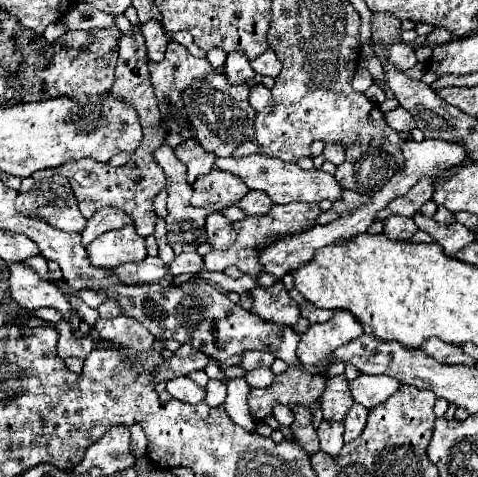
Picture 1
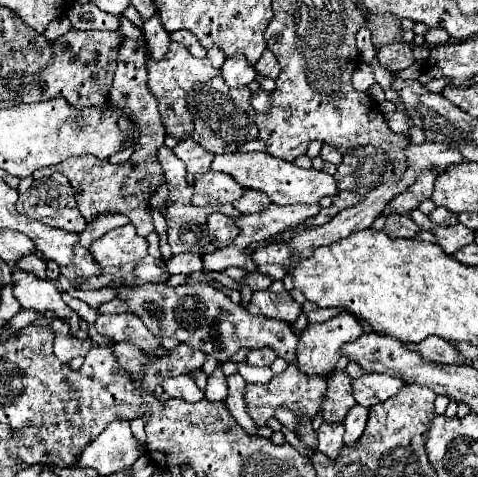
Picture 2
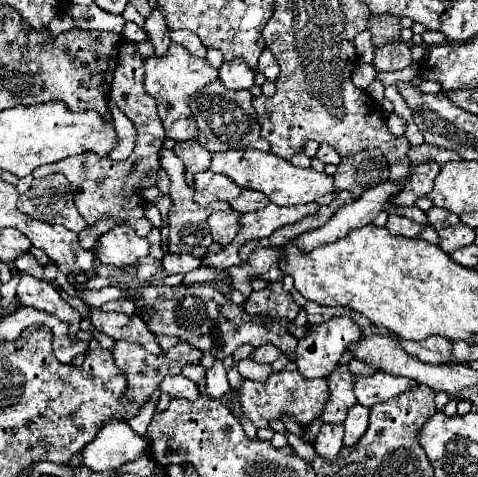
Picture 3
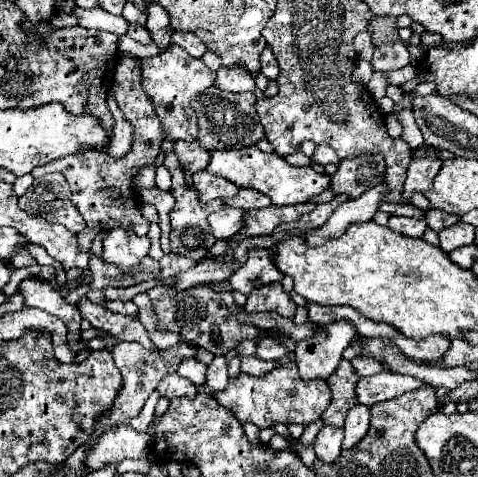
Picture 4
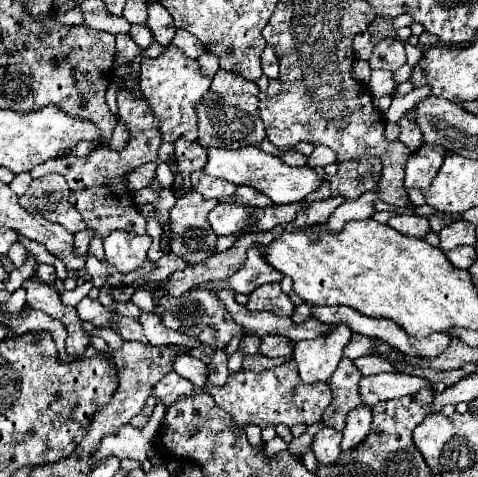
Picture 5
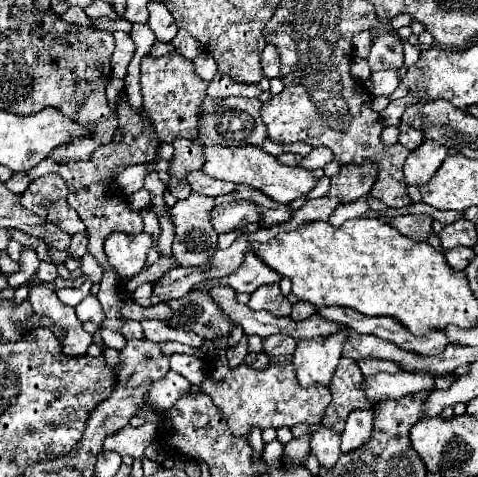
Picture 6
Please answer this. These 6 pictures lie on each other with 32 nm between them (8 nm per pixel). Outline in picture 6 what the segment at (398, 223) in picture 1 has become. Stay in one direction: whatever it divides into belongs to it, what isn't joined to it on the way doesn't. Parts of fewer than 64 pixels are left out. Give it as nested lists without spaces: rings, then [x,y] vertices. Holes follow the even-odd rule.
[[[406,214],[406,216],[394,216],[390,220],[390,226],[394,226],[400,234],[408,236],[414,242],[428,240],[432,234],[432,216],[430,214]]]

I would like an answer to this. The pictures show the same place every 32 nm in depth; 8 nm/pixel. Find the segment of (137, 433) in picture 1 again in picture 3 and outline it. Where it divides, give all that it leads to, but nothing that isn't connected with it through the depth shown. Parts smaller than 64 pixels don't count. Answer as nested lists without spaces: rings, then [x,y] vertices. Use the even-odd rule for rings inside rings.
[[[157,388],[152,393],[152,396],[150,396],[150,400],[144,404],[142,412],[140,412],[138,416],[134,416],[134,418],[130,418],[130,420],[128,420],[128,424],[130,424],[136,432],[146,434],[146,428],[148,428],[148,424],[150,424],[150,422],[152,422],[152,418],[154,418],[154,408],[156,408],[156,403],[158,402],[161,394],[161,390]]]

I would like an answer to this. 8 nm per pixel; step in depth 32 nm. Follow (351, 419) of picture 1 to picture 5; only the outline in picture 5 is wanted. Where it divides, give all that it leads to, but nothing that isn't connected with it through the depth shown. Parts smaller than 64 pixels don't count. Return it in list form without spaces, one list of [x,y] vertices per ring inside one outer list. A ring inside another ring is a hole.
[[[366,406],[354,408],[348,412],[346,418],[346,428],[344,428],[344,438],[342,438],[342,450],[352,450],[358,444],[366,440],[372,428],[372,410]]]

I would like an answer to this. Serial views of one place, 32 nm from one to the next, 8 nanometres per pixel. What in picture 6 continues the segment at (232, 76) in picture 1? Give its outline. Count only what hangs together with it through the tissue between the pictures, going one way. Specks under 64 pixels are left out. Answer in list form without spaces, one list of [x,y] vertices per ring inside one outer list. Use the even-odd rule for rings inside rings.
[[[216,74],[214,80],[208,84],[206,96],[210,100],[220,100],[220,98],[230,98],[230,96],[242,96],[242,98],[260,98],[262,90],[256,84],[238,84],[232,82],[228,76]]]

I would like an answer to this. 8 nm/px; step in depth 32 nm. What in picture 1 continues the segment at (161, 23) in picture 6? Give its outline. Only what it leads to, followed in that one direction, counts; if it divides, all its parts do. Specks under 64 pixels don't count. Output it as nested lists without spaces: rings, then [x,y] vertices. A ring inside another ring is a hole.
[[[148,20],[146,24],[142,24],[142,34],[146,38],[146,48],[148,48],[148,58],[154,62],[160,62],[164,58],[166,46],[168,46],[168,34],[164,32],[162,24],[158,20]]]

